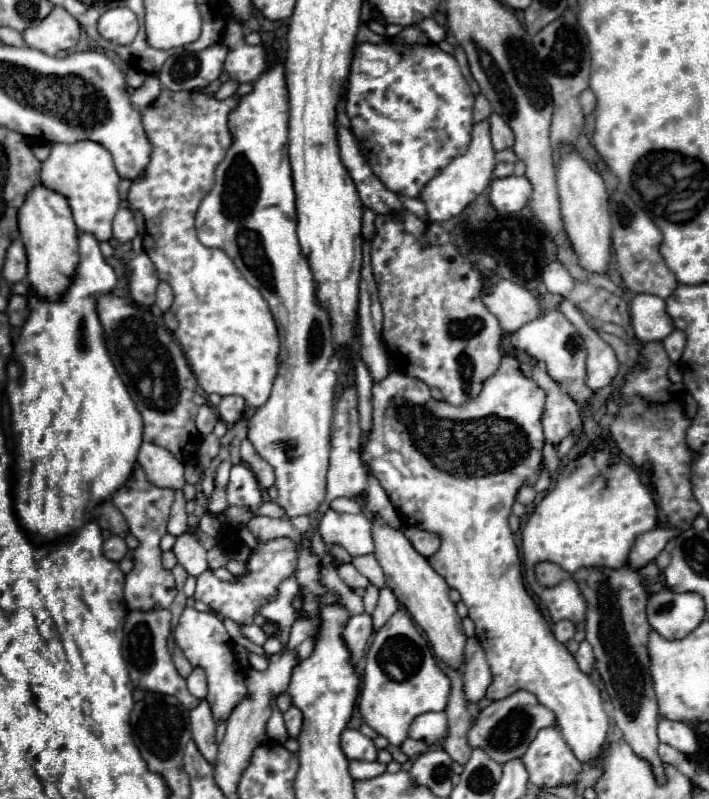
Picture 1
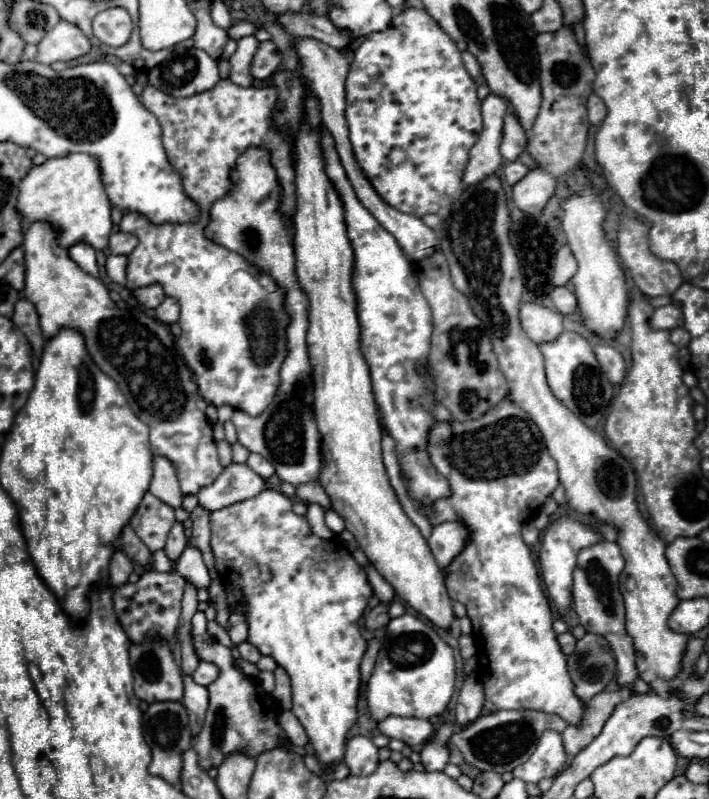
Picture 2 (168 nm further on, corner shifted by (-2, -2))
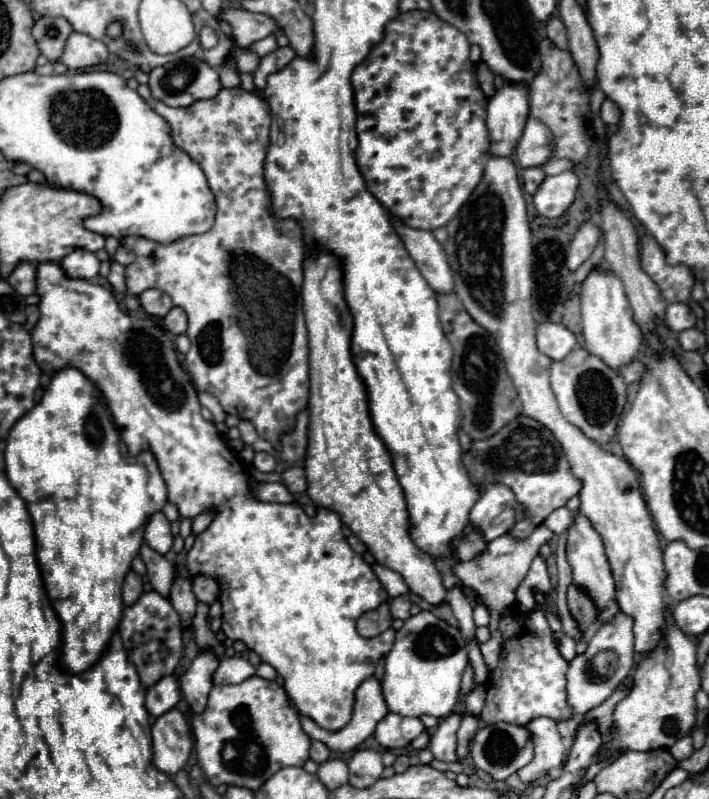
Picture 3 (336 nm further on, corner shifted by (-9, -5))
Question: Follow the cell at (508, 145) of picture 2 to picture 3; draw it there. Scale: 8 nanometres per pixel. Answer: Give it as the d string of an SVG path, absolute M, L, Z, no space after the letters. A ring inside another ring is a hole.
M529 116L515 148L515 156L521 168L543 166L551 156L551 132L547 132L547 128L539 124L539 120Z

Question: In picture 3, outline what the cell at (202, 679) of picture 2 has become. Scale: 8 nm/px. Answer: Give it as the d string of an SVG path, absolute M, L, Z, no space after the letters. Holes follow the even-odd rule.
M241 656L223 658L219 662L219 668L213 674L213 684L239 684L247 678L255 676L255 668Z

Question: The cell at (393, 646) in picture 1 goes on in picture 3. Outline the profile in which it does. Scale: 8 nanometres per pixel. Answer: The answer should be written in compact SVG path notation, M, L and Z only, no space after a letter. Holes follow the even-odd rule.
M419 612L397 630L395 644L387 654L385 676L381 680L383 698L389 712L421 718L425 714L447 718L461 694L461 674L467 666L467 644L461 632L431 612Z

